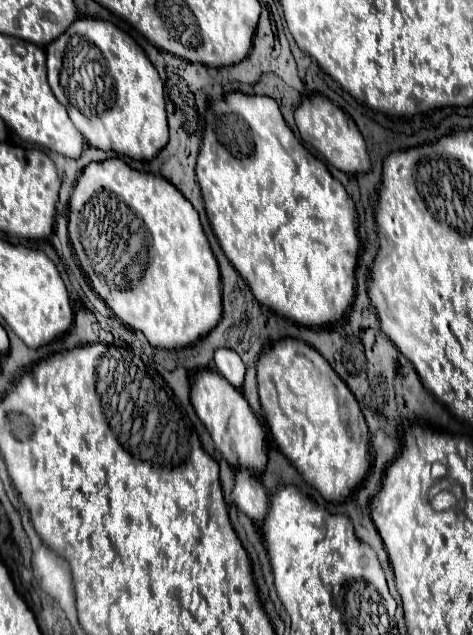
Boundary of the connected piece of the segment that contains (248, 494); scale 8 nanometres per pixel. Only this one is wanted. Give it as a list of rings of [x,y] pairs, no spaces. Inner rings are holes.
[[[245,469],[235,471],[235,489],[233,489],[235,505],[255,523],[263,523],[267,515],[269,497],[263,485],[257,483],[257,477]]]

